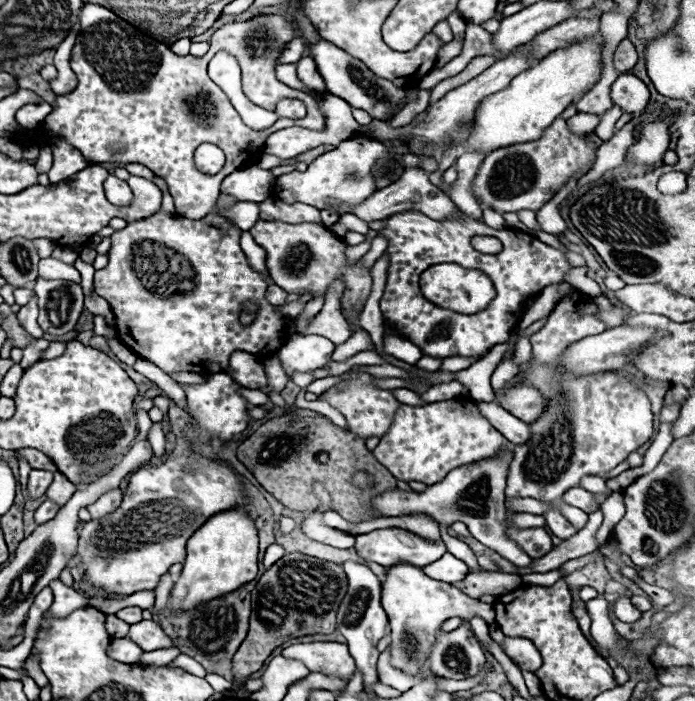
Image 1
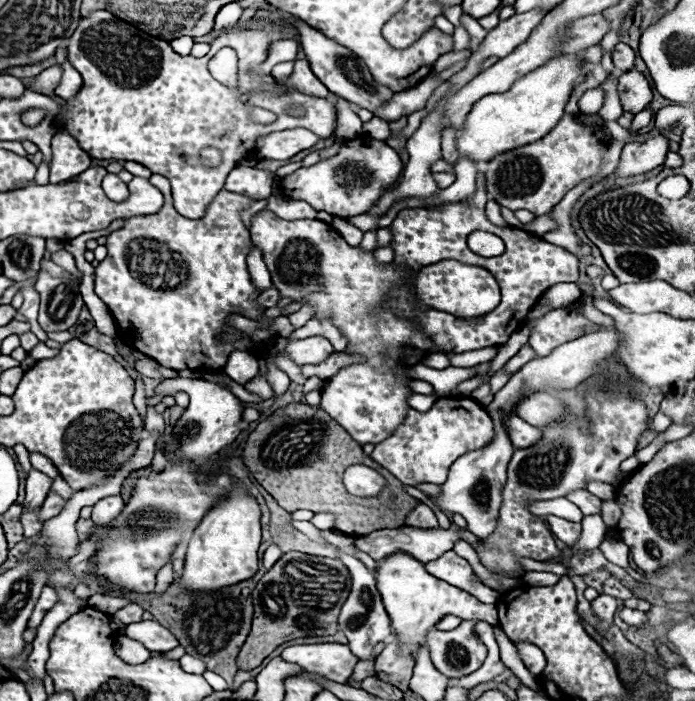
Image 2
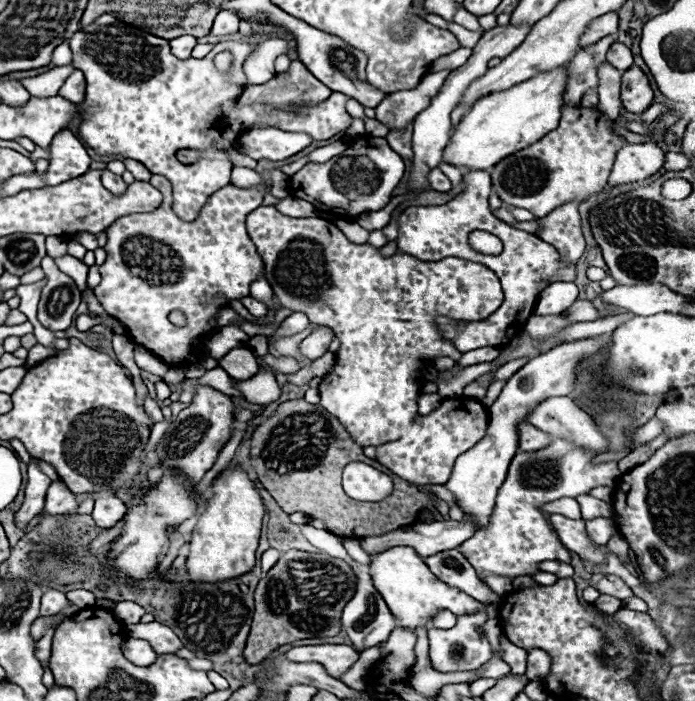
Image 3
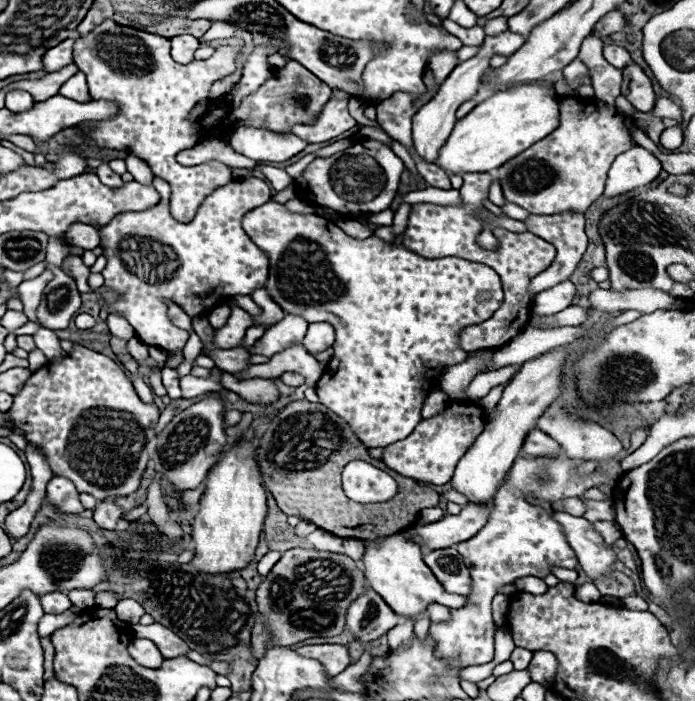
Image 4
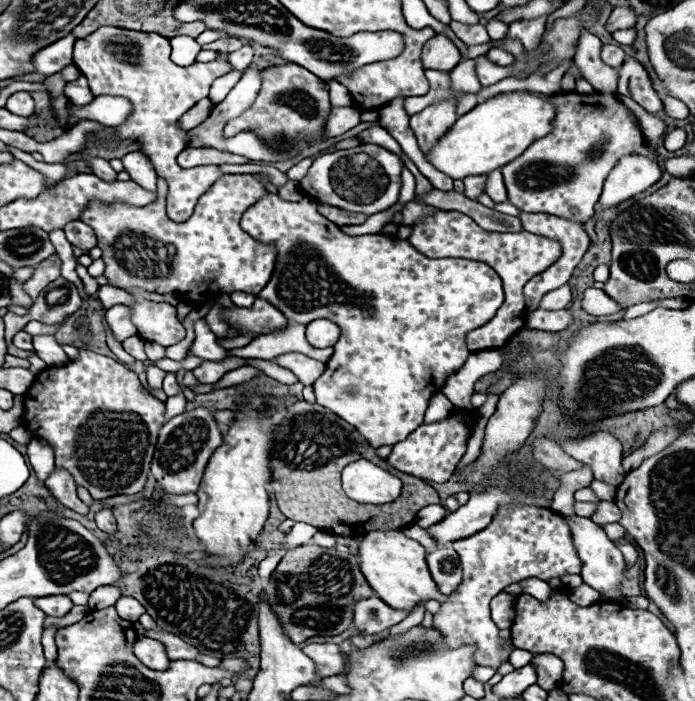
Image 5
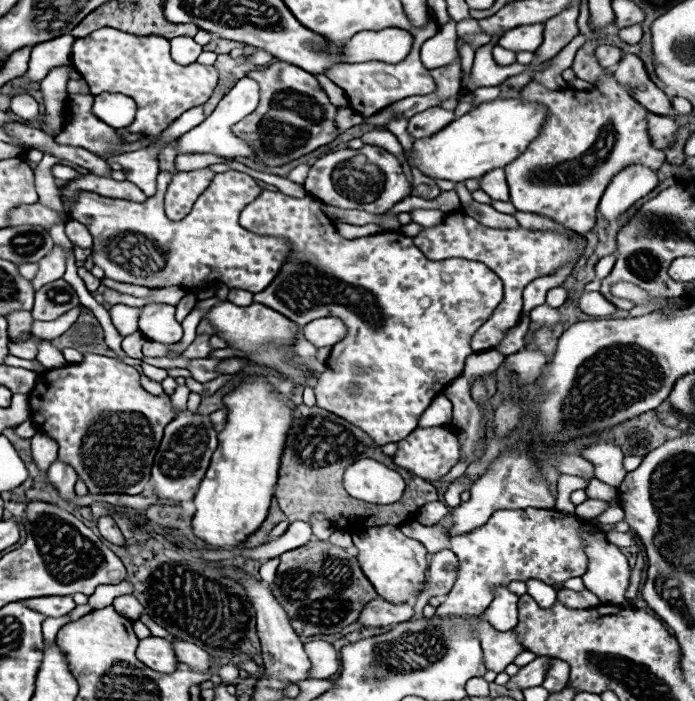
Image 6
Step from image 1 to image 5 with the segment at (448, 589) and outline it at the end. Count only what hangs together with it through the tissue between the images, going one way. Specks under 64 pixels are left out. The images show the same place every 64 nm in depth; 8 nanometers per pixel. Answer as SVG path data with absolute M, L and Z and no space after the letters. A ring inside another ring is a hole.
M374 530L356 538L360 542L360 570L366 576L372 590L396 610L414 610L426 600L446 602L448 596L440 594L424 562L424 546L412 538L406 538L402 530Z

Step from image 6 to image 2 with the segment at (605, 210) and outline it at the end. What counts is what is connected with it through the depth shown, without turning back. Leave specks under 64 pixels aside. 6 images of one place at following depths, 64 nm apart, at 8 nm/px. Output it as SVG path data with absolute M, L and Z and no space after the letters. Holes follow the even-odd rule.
M664 132L648 138L646 142L630 142L624 146L616 176L636 176L650 172L664 164L668 154L668 138Z

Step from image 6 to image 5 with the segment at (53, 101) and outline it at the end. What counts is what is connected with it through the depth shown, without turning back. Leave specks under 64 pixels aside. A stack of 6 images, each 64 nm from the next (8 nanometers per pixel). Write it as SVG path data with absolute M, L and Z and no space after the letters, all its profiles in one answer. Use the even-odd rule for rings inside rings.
M54 74L54 76L48 76L48 86L50 86L50 98L58 98L62 96L62 90L64 90L64 80L60 74Z

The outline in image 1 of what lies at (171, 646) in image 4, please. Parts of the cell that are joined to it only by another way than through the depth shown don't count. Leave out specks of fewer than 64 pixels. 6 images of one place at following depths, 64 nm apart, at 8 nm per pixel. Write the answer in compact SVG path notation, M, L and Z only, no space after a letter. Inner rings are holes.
M142 620L138 624L132 624L130 626L130 632L128 632L128 638L132 638L132 642L136 642L146 652L172 646L172 640L152 620Z

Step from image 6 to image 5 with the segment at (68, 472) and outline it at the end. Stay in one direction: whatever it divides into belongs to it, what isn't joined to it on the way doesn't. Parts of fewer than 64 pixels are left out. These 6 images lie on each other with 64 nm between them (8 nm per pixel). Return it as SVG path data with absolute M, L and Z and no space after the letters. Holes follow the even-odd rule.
M54 470L46 480L46 488L66 508L70 508L78 514L88 514L88 506L76 496L74 478L72 478L72 474L66 474L66 470Z

